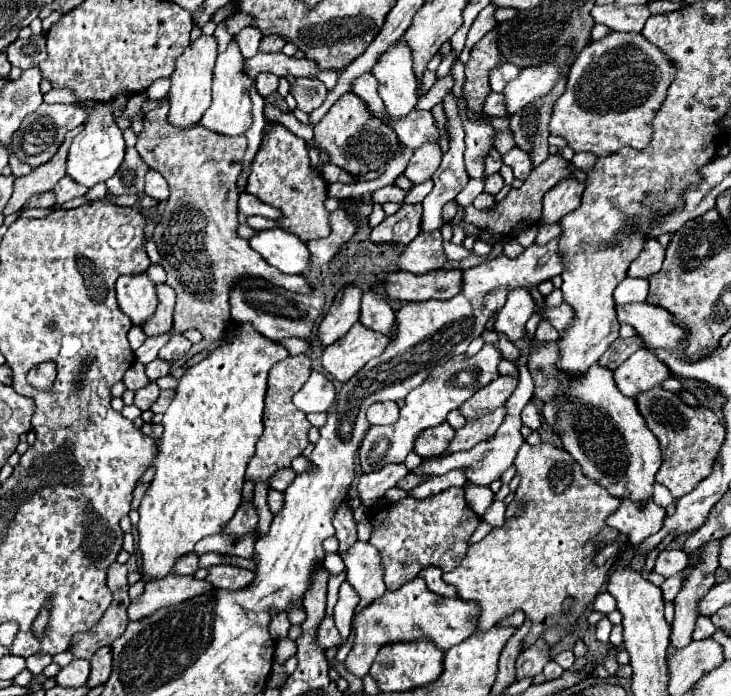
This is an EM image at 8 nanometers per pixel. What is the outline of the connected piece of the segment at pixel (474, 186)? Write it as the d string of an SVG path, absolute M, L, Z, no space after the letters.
M470 179L468 185L464 187L464 191L458 193L456 201L458 201L462 207L466 207L466 205L470 205L470 203L476 199L476 195L482 193L482 191L484 191L484 181L482 181L482 179Z

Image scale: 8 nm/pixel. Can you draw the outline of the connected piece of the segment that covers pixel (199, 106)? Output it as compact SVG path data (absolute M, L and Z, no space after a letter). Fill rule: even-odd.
M200 35L196 41L192 41L186 51L178 57L176 69L170 77L172 87L168 93L170 99L170 113L168 113L168 121L176 127L190 127L196 125L206 107L210 107L210 85L212 85L212 69L214 69L214 61L218 55L218 43L216 37L210 35Z

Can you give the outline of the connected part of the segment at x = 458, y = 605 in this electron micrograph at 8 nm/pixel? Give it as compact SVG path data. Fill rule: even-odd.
M416 577L414 581L404 583L398 591L386 591L382 599L366 607L354 619L356 629L356 643L348 653L344 665L346 669L356 675L364 677L376 659L378 651L386 643L396 641L432 641L440 651L448 651L450 647L462 643L464 639L472 637L478 629L478 603L464 601L464 599L448 599L428 591L424 579Z

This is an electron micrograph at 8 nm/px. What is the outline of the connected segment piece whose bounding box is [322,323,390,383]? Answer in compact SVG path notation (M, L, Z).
M354 323L344 337L324 349L322 365L328 373L344 383L370 359L382 355L388 343L390 339L386 335L378 335L376 331L362 327L362 323Z

